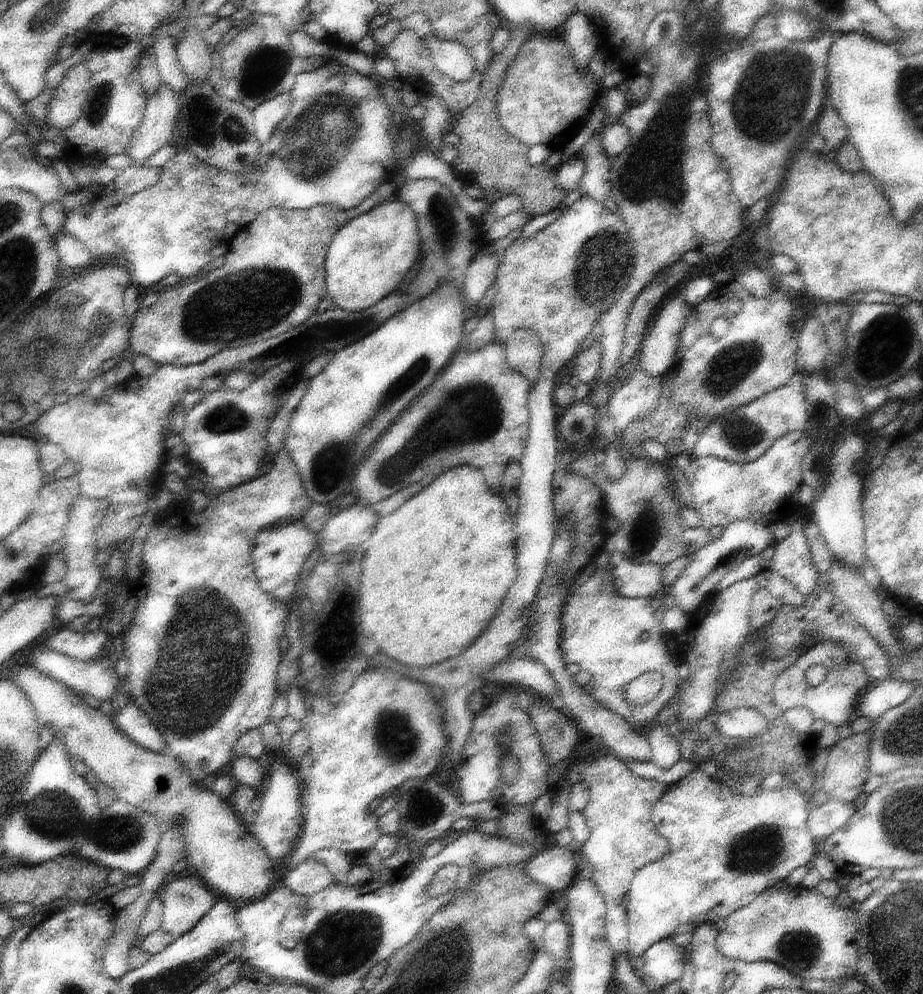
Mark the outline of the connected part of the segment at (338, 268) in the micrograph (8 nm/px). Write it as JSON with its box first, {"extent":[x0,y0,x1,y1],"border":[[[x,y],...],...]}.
{"extent":[327,202,421,312],"border":[[[383,202],[353,218],[347,222],[347,226],[337,230],[327,250],[327,296],[335,302],[337,308],[347,312],[361,312],[375,306],[401,284],[415,258],[419,256],[419,244],[421,234],[417,228],[417,218],[407,202]]]}

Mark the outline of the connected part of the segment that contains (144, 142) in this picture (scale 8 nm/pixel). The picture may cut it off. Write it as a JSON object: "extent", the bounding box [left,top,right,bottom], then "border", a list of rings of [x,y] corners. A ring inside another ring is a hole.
{"extent":[125,84,179,166],"border":[[[165,84],[147,100],[145,118],[131,136],[131,142],[125,154],[131,160],[131,166],[147,166],[151,158],[165,146],[173,144],[175,134],[175,118],[179,114],[177,94]]]}

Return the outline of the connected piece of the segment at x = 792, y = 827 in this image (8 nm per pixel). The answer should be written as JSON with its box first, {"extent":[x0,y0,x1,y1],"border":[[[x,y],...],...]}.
{"extent":[625,766,819,958],"border":[[[695,766],[695,770],[689,772],[685,778],[677,780],[675,784],[669,784],[669,786],[665,788],[663,796],[657,800],[657,804],[655,804],[655,808],[653,808],[653,818],[651,818],[653,824],[655,824],[655,828],[657,828],[657,832],[659,832],[663,838],[667,838],[667,842],[669,842],[669,854],[667,854],[665,858],[653,862],[653,864],[647,864],[645,868],[637,870],[637,872],[635,872],[635,878],[633,878],[633,882],[631,882],[631,888],[627,890],[627,896],[629,896],[629,900],[625,900],[625,904],[627,904],[627,926],[629,926],[629,950],[627,950],[627,956],[629,956],[629,958],[631,958],[631,956],[641,956],[641,958],[643,958],[643,954],[645,954],[651,946],[655,946],[657,942],[661,942],[661,940],[665,940],[665,938],[671,938],[673,932],[675,932],[681,924],[695,922],[695,924],[701,926],[703,922],[711,922],[711,924],[713,924],[715,918],[727,918],[729,914],[733,914],[733,912],[743,910],[745,906],[749,906],[759,894],[763,894],[763,892],[769,890],[769,888],[773,888],[775,882],[785,880],[797,866],[811,866],[813,860],[815,860],[815,856],[817,856],[817,852],[819,852],[819,850],[817,850],[819,844],[815,842],[815,838],[813,838],[813,836],[809,834],[809,830],[807,830],[809,814],[811,814],[811,802],[809,802],[809,798],[807,798],[801,790],[795,788],[793,782],[789,782],[789,786],[785,786],[785,788],[781,788],[781,790],[779,790],[779,788],[777,788],[777,790],[761,790],[757,796],[741,796],[741,794],[733,794],[727,786],[721,786],[721,784],[713,778],[713,774],[711,774],[709,768]]]}

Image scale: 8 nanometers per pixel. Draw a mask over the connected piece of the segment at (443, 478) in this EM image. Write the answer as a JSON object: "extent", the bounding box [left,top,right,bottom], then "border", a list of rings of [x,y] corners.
{"extent":[359,466,517,668],"border":[[[457,466],[457,468],[451,468],[445,474],[437,476],[417,496],[403,502],[393,514],[383,516],[379,520],[377,530],[373,532],[373,536],[367,542],[363,542],[365,558],[363,558],[363,574],[361,574],[361,588],[359,588],[363,636],[367,638],[367,642],[373,640],[379,646],[379,652],[387,654],[389,658],[393,658],[397,662],[403,662],[409,668],[429,668],[429,666],[437,666],[441,662],[447,662],[451,658],[461,656],[479,638],[479,634],[483,634],[483,630],[487,628],[487,624],[491,622],[495,612],[499,610],[503,598],[507,596],[507,590],[511,588],[511,584],[517,578],[515,540],[517,540],[515,520],[513,520],[505,500],[501,496],[497,496],[495,492],[491,492],[491,488],[487,486],[483,474],[475,466]]]}

